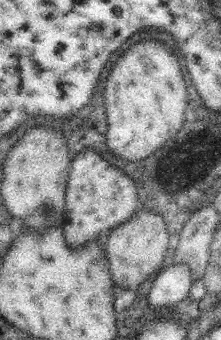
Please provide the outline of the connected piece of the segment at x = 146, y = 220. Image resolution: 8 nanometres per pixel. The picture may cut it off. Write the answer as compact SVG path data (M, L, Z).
M138 211L128 223L112 229L106 239L106 259L110 269L110 279L114 281L116 291L136 289L144 281L156 277L166 263L168 251L168 229L160 215L150 215Z

